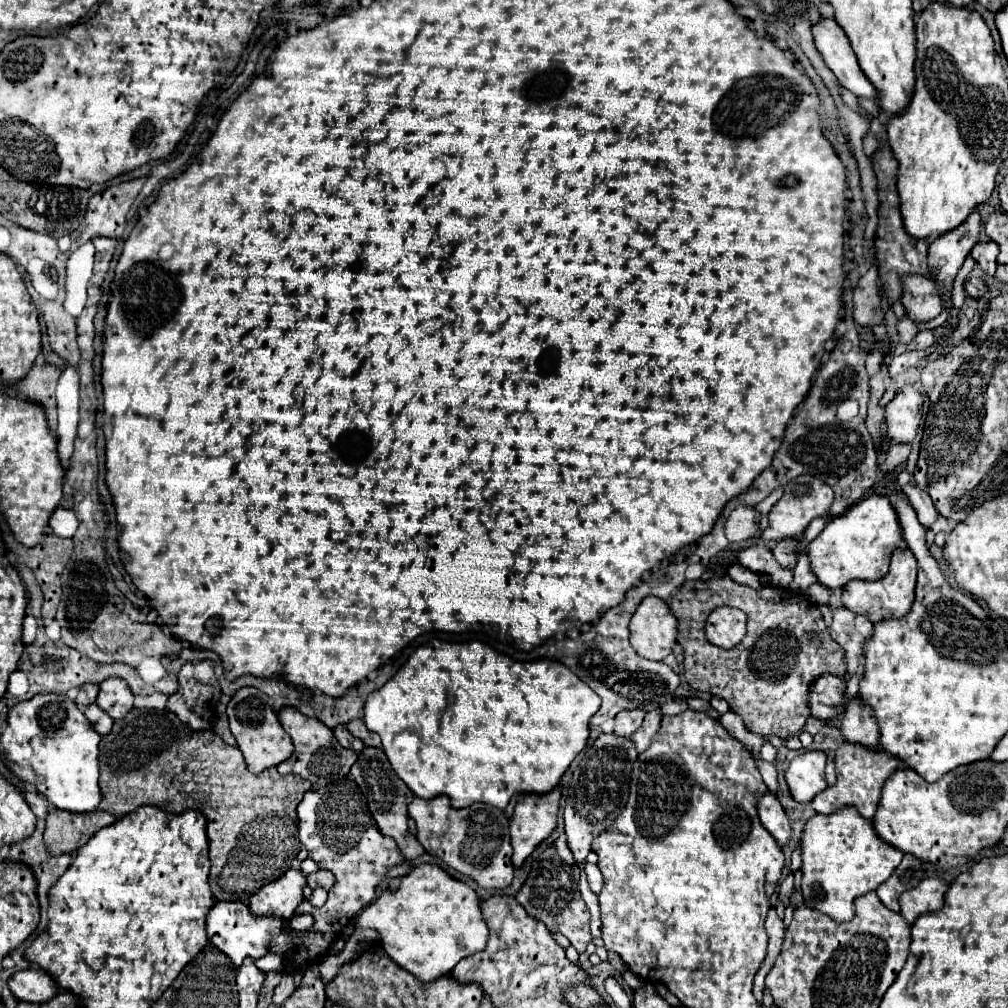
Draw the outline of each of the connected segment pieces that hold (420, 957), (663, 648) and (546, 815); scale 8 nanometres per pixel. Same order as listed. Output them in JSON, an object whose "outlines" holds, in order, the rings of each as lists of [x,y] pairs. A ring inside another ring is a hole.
{"outlines":[[[[428,863],[414,867],[408,875],[404,875],[394,893],[384,891],[376,901],[372,901],[360,913],[356,927],[376,929],[380,935],[380,945],[382,945],[384,953],[396,965],[410,971],[422,983],[434,981],[442,975],[448,975],[460,959],[482,951],[486,947],[486,939],[488,939],[488,927],[486,927],[484,919],[480,917],[480,899],[472,891],[472,887],[468,887],[462,881],[452,879],[438,865],[428,865]]],[[[646,597],[630,619],[630,643],[640,657],[662,661],[676,643],[676,617],[658,597]]],[[[560,789],[546,795],[520,795],[510,819],[510,839],[514,847],[512,863],[522,867],[526,857],[556,829]]]]}

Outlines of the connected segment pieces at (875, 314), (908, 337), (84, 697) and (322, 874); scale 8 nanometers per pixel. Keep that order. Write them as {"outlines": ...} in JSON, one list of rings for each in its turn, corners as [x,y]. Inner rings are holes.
{"outlines":[[[[872,265],[854,287],[854,321],[856,325],[878,325],[884,321],[884,311],[880,309],[878,285],[876,285],[878,271]]],[[[904,317],[904,319],[898,319],[898,323],[896,323],[896,329],[898,329],[898,337],[900,337],[900,341],[904,343],[904,345],[908,345],[914,337],[916,337],[916,333],[918,333],[918,329],[916,329],[916,323],[910,319],[910,317]]],[[[88,683],[88,687],[80,687],[80,693],[74,699],[74,703],[78,707],[88,707],[96,701],[96,695],[98,695],[98,687],[92,687],[92,683]]],[[[318,869],[316,873],[312,873],[312,875],[308,875],[306,877],[306,881],[308,881],[308,885],[312,887],[312,889],[316,889],[316,887],[322,887],[322,889],[330,889],[332,887],[332,883],[334,883],[334,875],[330,873],[330,871],[324,871],[324,869]]]]}

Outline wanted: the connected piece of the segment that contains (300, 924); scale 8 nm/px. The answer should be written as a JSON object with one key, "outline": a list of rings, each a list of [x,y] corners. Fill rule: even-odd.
{"outline":[[[296,915],[296,917],[292,917],[290,927],[294,927],[294,931],[306,931],[308,927],[312,927],[312,923],[314,923],[314,919],[310,915]]]}

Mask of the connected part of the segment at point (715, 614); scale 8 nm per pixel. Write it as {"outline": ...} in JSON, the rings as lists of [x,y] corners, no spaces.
{"outline":[[[718,607],[708,615],[704,633],[712,645],[722,647],[722,649],[732,649],[746,635],[746,617],[742,617],[740,611]]]}

